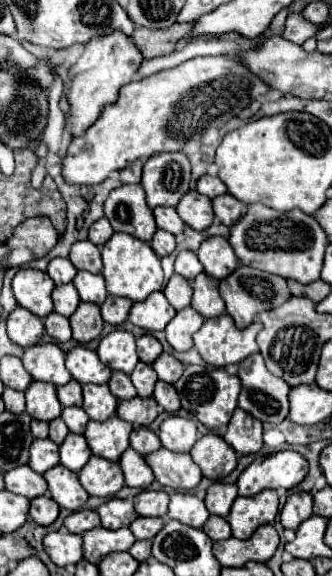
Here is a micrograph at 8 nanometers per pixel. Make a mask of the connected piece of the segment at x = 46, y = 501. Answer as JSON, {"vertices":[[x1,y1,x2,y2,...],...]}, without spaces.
{"vertices":[[42,495,42,497,36,497,30,501,30,519,36,521,38,525,50,525,56,521,60,513,60,507,56,505,54,499]]}

